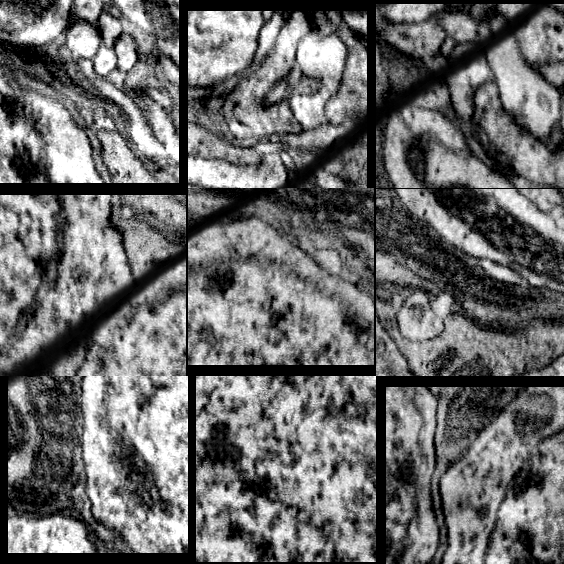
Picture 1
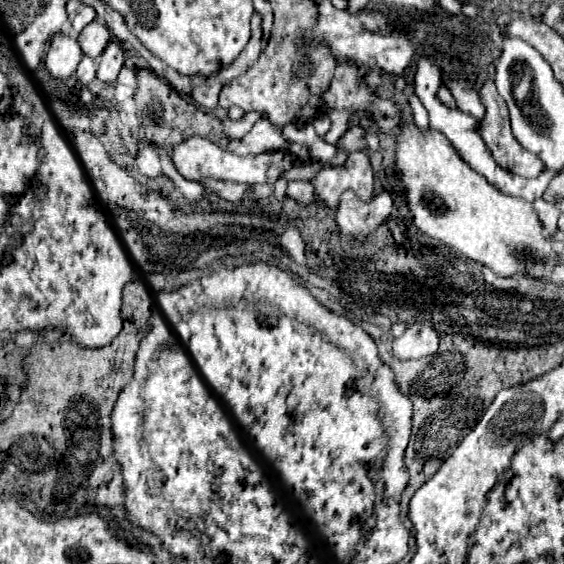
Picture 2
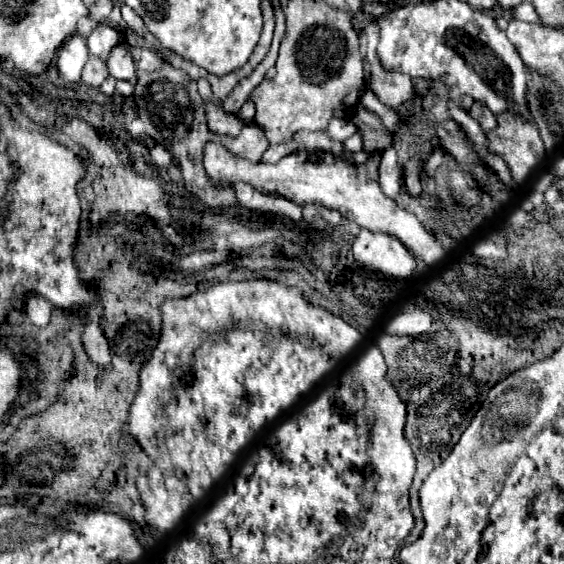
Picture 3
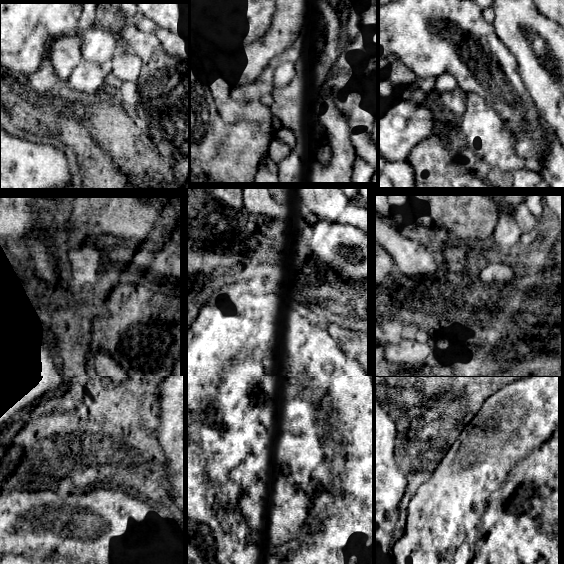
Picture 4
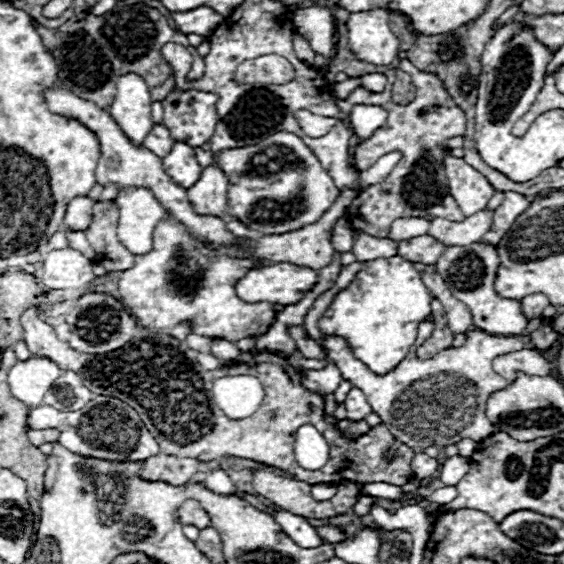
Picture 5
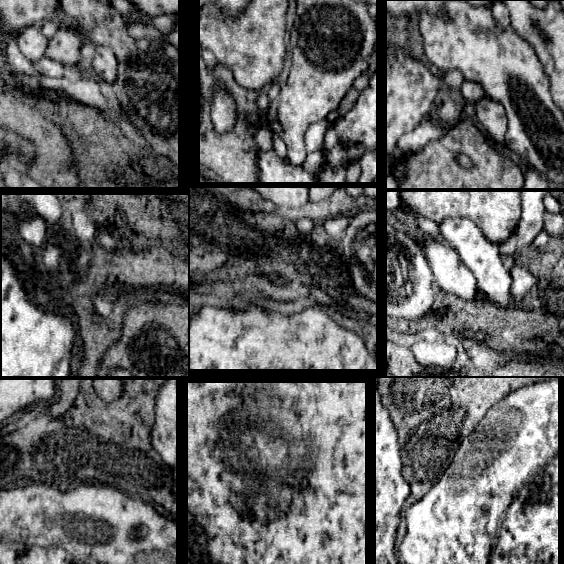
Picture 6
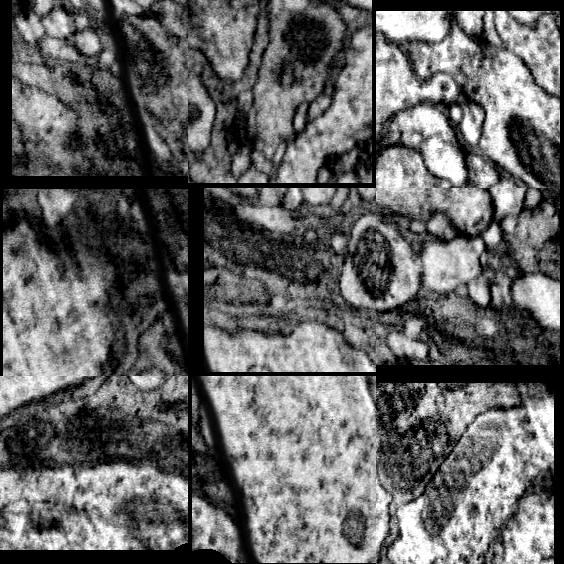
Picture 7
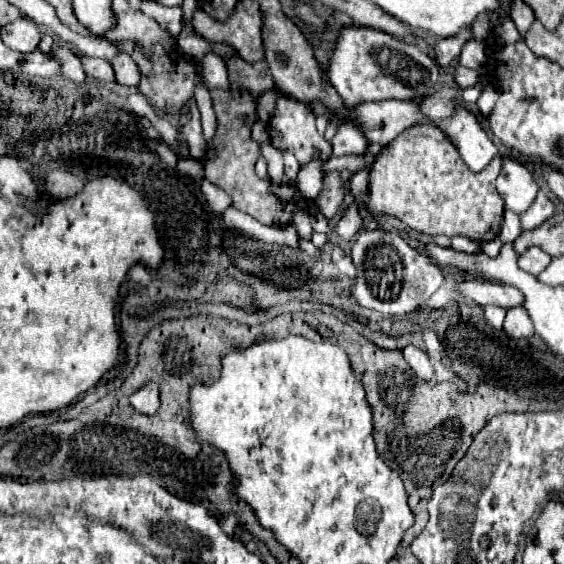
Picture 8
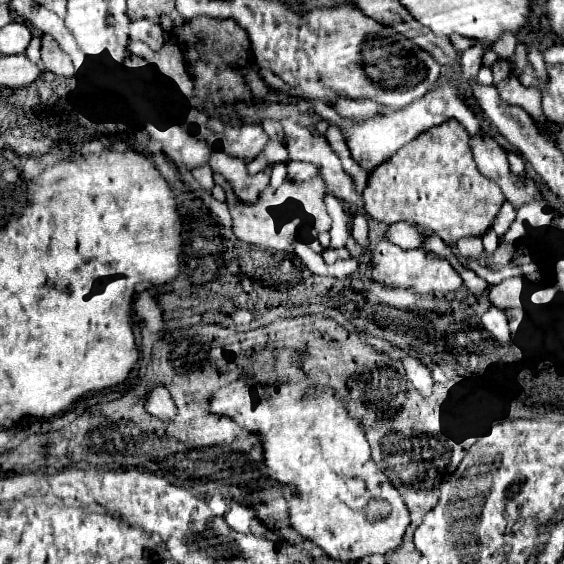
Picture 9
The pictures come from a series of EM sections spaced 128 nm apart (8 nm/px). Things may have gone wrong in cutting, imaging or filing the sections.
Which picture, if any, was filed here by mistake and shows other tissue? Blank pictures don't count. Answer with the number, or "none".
5

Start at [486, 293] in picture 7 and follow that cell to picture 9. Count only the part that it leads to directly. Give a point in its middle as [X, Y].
[494, 322]

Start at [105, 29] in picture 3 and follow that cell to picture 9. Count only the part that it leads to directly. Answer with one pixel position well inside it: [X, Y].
[12, 70]

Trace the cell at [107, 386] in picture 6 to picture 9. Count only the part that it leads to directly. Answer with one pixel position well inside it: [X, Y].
[159, 404]

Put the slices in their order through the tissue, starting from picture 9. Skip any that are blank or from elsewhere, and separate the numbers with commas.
9, 8, 7, 6, 4, 3, 2, 1

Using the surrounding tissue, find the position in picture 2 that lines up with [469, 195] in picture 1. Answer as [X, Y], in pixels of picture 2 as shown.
[473, 211]

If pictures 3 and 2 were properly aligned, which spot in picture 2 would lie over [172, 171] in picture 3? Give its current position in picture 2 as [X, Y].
[154, 172]

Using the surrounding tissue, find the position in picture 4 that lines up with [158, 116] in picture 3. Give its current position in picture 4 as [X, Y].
[167, 116]

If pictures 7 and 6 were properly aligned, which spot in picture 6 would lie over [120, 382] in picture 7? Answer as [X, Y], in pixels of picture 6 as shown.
[95, 402]

